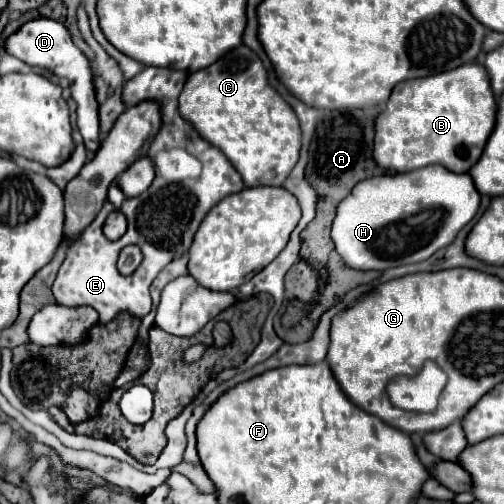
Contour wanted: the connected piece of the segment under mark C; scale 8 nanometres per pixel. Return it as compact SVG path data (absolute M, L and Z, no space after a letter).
M247 46L233 48L225 56L221 56L215 64L189 74L179 96L179 114L189 124L193 124L193 128L205 142L219 148L229 158L233 168L241 174L245 186L273 186L273 184L281 186L283 180L289 176L289 170L293 170L293 166L299 160L301 132L295 112L267 84L267 72L261 60Z

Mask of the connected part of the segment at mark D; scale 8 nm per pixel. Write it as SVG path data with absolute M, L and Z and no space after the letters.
M37 18L31 22L25 22L15 34L11 34L5 42L7 54L19 58L21 62L29 66L39 66L45 70L51 70L59 78L69 80L71 88L71 98L77 102L77 128L83 136L85 148L89 152L95 152L101 144L99 140L99 118L97 118L97 100L95 100L95 90L93 90L93 72L89 60L83 56L83 52L73 44L67 28L51 18Z

